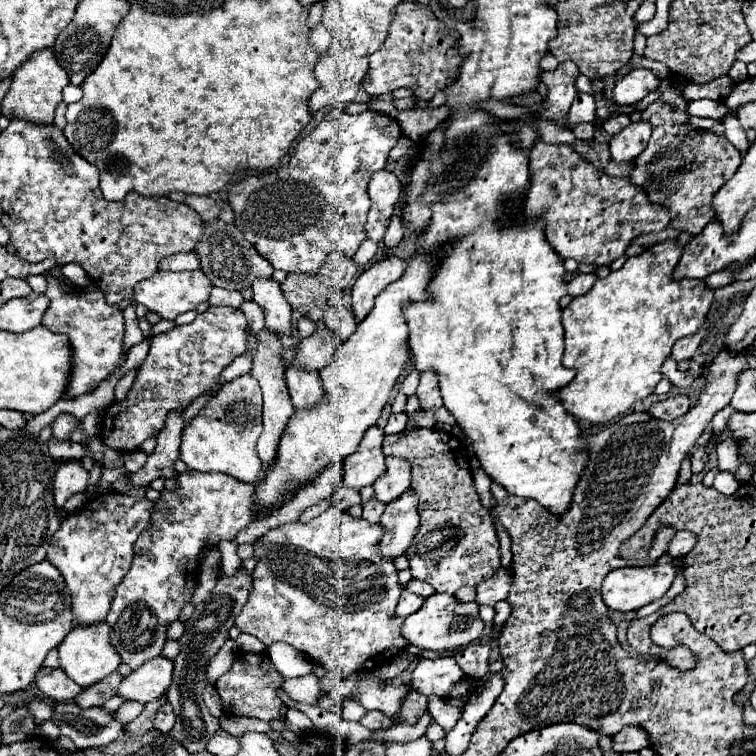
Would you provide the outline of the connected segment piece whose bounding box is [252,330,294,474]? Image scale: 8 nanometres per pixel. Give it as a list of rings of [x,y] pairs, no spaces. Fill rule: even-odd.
[[[262,330],[258,334],[260,346],[258,346],[258,354],[254,356],[254,366],[252,366],[252,376],[260,382],[262,394],[264,394],[264,430],[258,438],[258,456],[262,460],[262,474],[268,472],[268,468],[272,468],[276,456],[278,456],[278,444],[282,438],[282,432],[286,430],[286,424],[290,422],[292,414],[294,414],[294,406],[292,400],[288,396],[288,388],[286,388],[286,380],[284,380],[284,364],[282,364],[282,338]]]

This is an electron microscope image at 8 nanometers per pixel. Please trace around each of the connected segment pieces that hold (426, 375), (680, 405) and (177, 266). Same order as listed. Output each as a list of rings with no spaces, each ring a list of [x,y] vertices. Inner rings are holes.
[[[422,372],[416,396],[420,400],[422,410],[434,412],[434,410],[440,410],[444,406],[442,396],[440,396],[440,388],[438,388],[438,378],[434,372]]]
[[[670,394],[670,398],[660,400],[650,406],[650,414],[660,420],[676,420],[690,410],[690,400],[684,394]]]
[[[174,254],[168,256],[160,262],[160,270],[172,270],[172,272],[190,272],[190,270],[200,270],[200,260],[198,254]]]

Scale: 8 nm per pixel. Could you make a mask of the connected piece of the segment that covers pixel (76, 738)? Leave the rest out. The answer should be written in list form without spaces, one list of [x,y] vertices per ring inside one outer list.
[[[72,700],[56,702],[52,720],[80,750],[90,746],[106,746],[124,734],[124,724],[116,718],[116,712],[108,712],[102,706],[84,710]]]

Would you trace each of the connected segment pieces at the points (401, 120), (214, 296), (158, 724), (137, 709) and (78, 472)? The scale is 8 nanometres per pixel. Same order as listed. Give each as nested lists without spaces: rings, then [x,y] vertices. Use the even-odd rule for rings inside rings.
[[[440,106],[440,108],[426,108],[426,110],[400,110],[396,114],[396,120],[402,126],[404,136],[408,136],[414,142],[422,142],[446,116],[448,110]]]
[[[212,288],[210,292],[210,306],[234,306],[238,308],[244,298],[238,290],[224,290],[224,288]]]
[[[162,704],[162,708],[154,716],[154,728],[160,730],[160,732],[170,732],[172,726],[174,726],[174,720],[176,720],[176,714],[174,714],[172,706]]]
[[[128,700],[128,702],[124,702],[124,704],[118,708],[118,716],[124,718],[124,722],[128,724],[132,718],[136,718],[136,716],[142,712],[142,708],[144,708],[142,702],[138,702],[138,700]]]
[[[70,458],[60,464],[56,478],[54,478],[54,500],[56,506],[62,508],[64,502],[76,494],[76,492],[86,492],[90,472],[84,468],[82,460]]]

